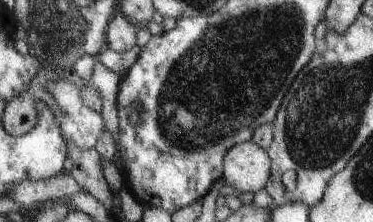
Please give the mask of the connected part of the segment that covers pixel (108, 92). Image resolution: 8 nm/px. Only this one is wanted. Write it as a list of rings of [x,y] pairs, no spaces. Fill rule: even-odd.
[[[96,60],[95,74],[92,82],[103,101],[103,108],[99,111],[104,120],[104,128],[111,133],[115,145],[119,145],[119,119],[116,107],[117,91],[120,83],[120,75],[105,67],[100,60]]]

